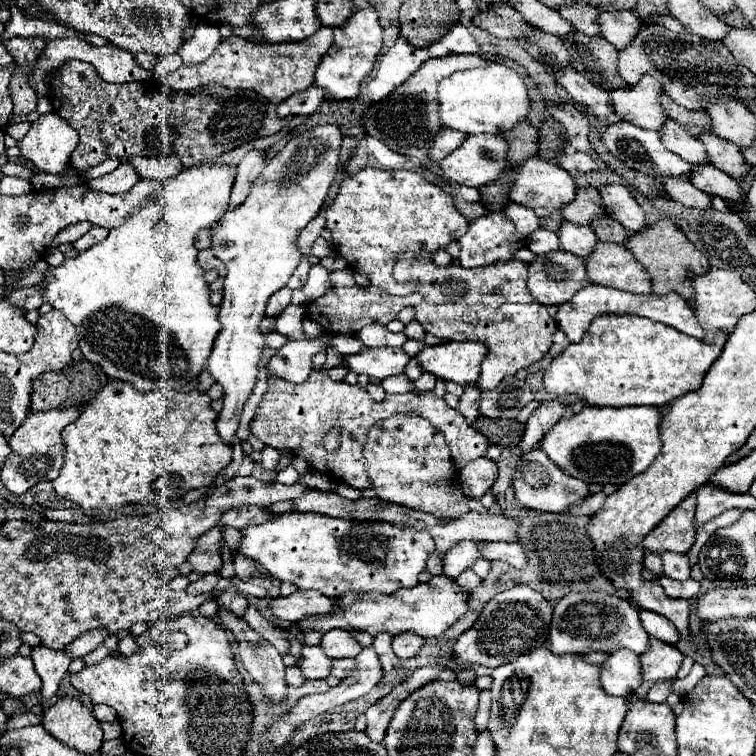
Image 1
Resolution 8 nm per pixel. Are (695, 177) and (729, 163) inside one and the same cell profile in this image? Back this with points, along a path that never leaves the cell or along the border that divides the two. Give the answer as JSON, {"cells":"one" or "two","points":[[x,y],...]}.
{"cells":"two","points":[[710,163],[712,163],[714,167],[720,169],[720,171],[723,171],[723,174],[728,174],[730,177],[733,177],[737,182],[739,182]]}

